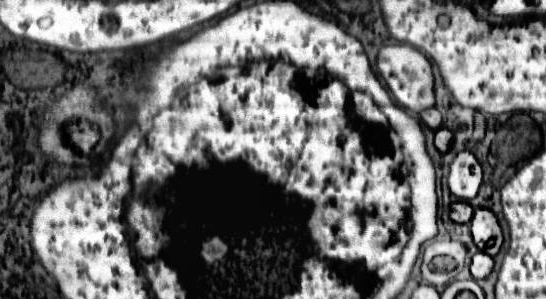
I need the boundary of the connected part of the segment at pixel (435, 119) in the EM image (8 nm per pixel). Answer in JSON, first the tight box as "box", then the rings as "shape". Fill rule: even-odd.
{"box":[421,108,441,130],"shape":[[[427,108],[421,112],[421,120],[431,128],[431,130],[439,130],[441,128],[441,114],[437,108]]]}

